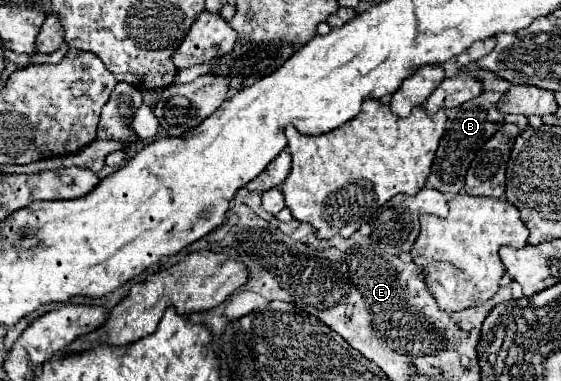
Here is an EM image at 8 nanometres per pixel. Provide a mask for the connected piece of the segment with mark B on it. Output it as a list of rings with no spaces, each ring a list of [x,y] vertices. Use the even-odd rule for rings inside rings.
[[[478,71],[478,79],[484,85],[482,95],[448,111],[446,131],[440,139],[440,147],[436,151],[432,171],[428,175],[428,185],[442,193],[456,195],[462,191],[464,175],[466,175],[466,169],[470,167],[470,161],[474,159],[474,153],[504,125],[504,115],[496,109],[496,101],[510,89],[510,83],[496,77],[494,73],[486,73],[486,71]]]

